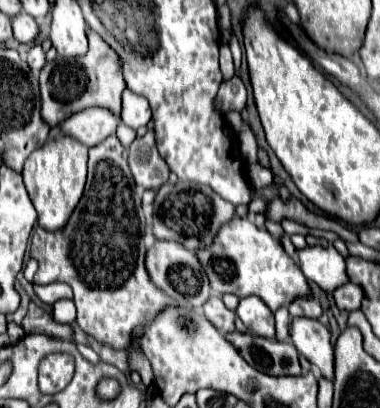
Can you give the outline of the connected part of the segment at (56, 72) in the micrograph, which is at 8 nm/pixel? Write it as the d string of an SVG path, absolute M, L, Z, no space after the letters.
M87 28L89 50L81 58L73 60L53 60L41 68L41 116L51 126L61 124L71 114L85 110L89 106L101 106L113 110L115 114L121 112L121 92L125 90L125 78L121 68L121 58L117 52L91 28Z

